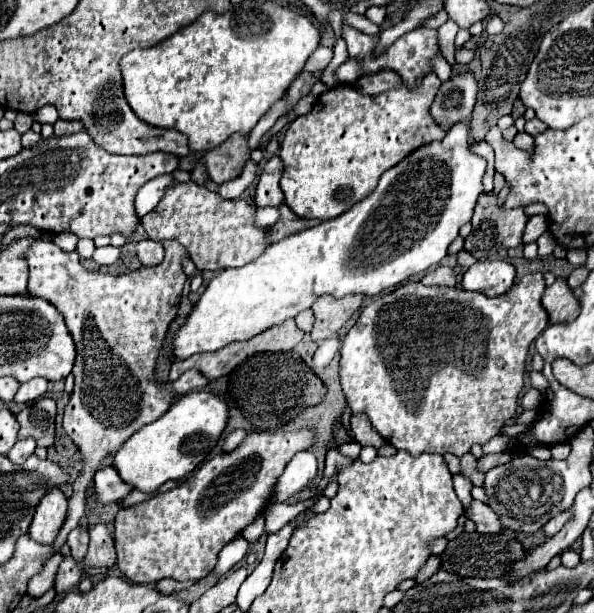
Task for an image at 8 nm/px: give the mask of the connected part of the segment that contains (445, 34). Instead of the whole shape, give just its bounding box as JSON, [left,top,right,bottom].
[439,20,459,66]

